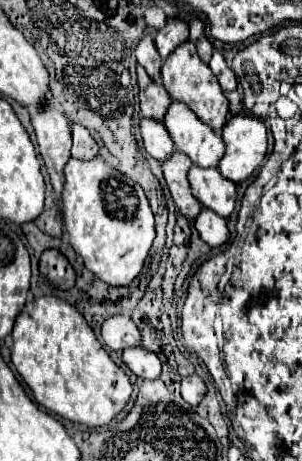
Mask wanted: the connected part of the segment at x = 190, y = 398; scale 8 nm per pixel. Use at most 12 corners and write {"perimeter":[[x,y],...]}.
{"perimeter":[[198,375],[182,381],[182,399],[192,407],[206,395]]}

